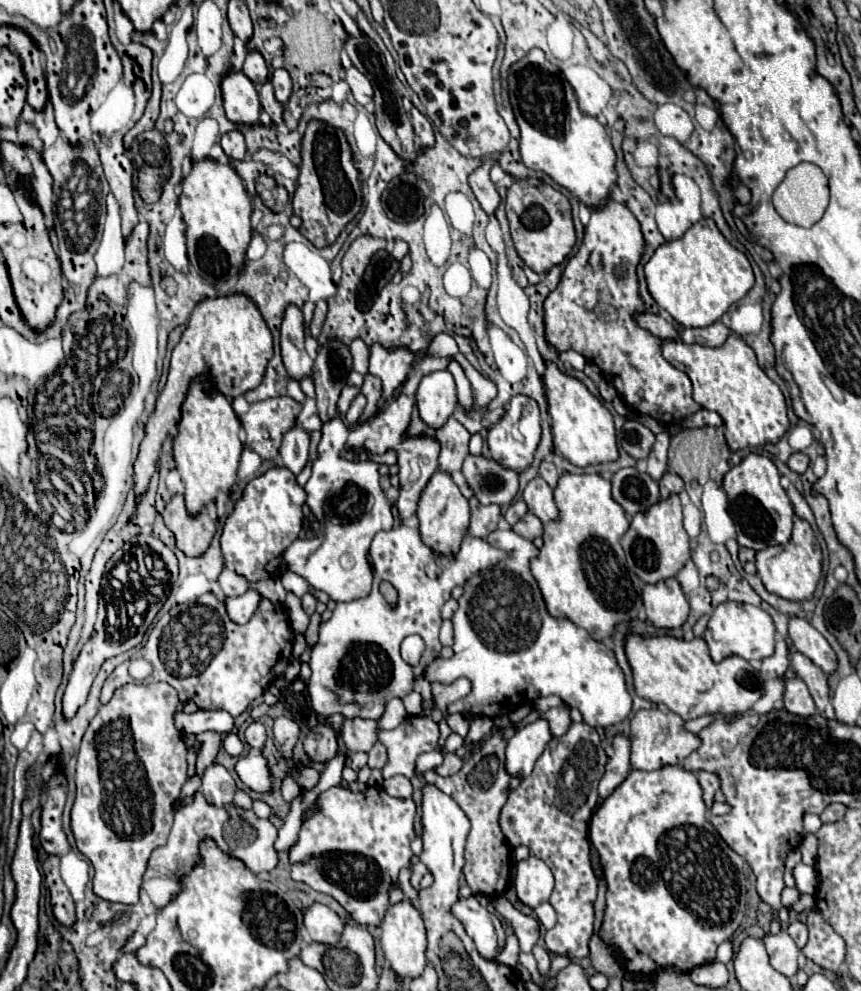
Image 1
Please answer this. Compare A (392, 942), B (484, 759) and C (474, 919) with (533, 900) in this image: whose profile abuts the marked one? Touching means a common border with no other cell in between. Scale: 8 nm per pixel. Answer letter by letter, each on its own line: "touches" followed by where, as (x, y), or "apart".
A: apart
B: touches (512, 872)
C: apart

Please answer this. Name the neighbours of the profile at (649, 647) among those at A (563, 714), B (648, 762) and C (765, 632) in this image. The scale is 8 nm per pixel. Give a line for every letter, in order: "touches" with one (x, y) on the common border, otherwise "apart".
A: apart
B: touches (677, 714)
C: touches (723, 658)

